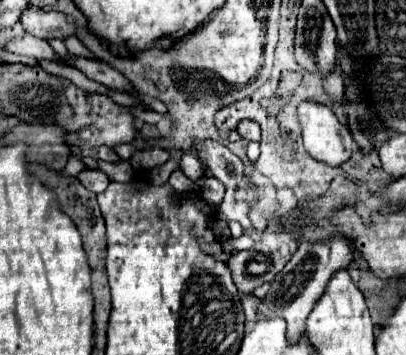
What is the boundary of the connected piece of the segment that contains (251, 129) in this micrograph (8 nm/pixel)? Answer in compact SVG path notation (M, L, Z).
M247 118L239 122L237 132L239 132L241 138L245 138L245 140L259 140L259 138L261 138L261 128L259 128L259 124L255 124L253 120L247 120Z

